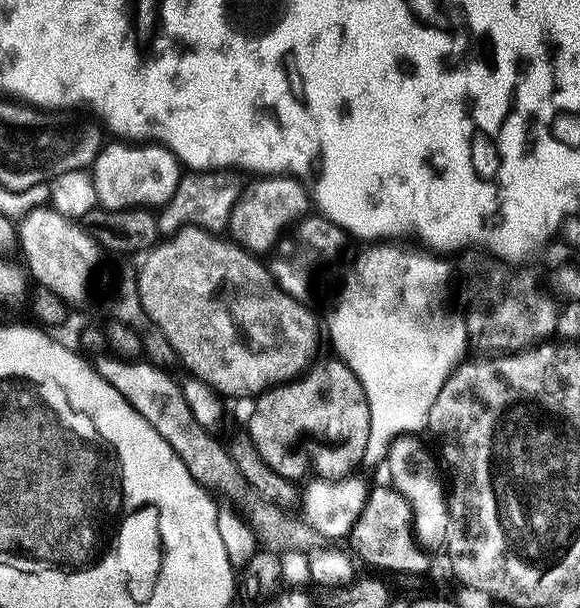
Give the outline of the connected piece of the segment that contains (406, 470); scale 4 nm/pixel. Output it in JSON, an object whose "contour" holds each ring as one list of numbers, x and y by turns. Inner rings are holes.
{"contour":[[401,439,393,441,388,448,386,464,391,484,412,504,412,516,417,538,425,546,443,546,448,539,448,499,446,485,440,482,440,473,436,470,437,458,428,454,428,449,420,439]]}

